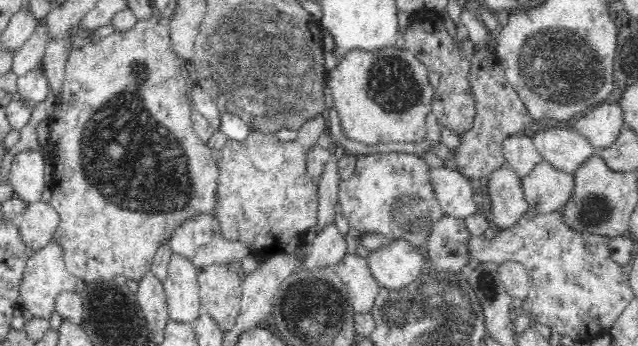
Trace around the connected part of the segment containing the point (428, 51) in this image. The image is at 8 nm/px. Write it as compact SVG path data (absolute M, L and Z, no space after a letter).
M428 17L421 23L409 23L403 32L404 46L430 70L439 74L440 86L435 88L432 112L437 116L442 127L447 127L457 134L467 131L472 126L475 113L475 101L469 88L468 71L474 55L476 43L469 37L457 39L454 32L449 32L438 18Z

